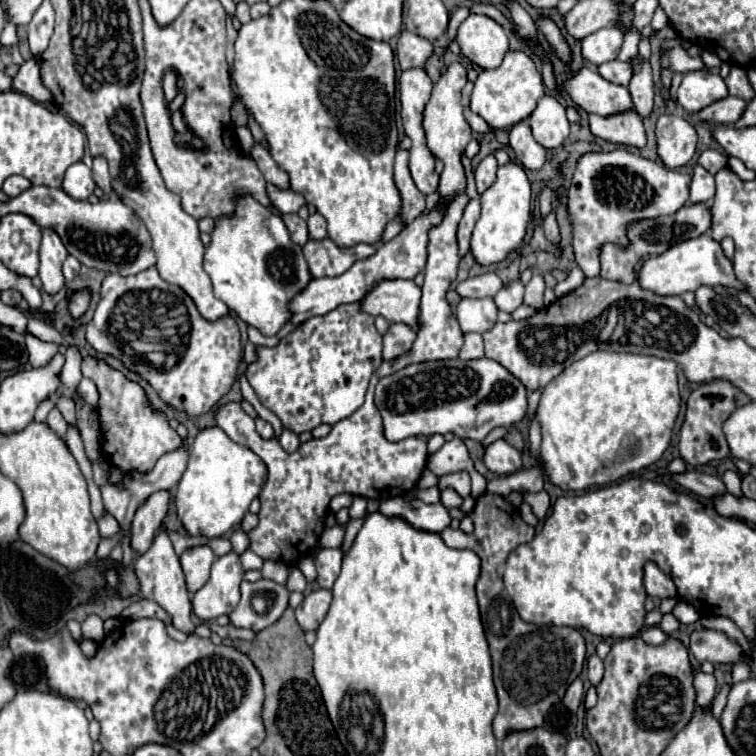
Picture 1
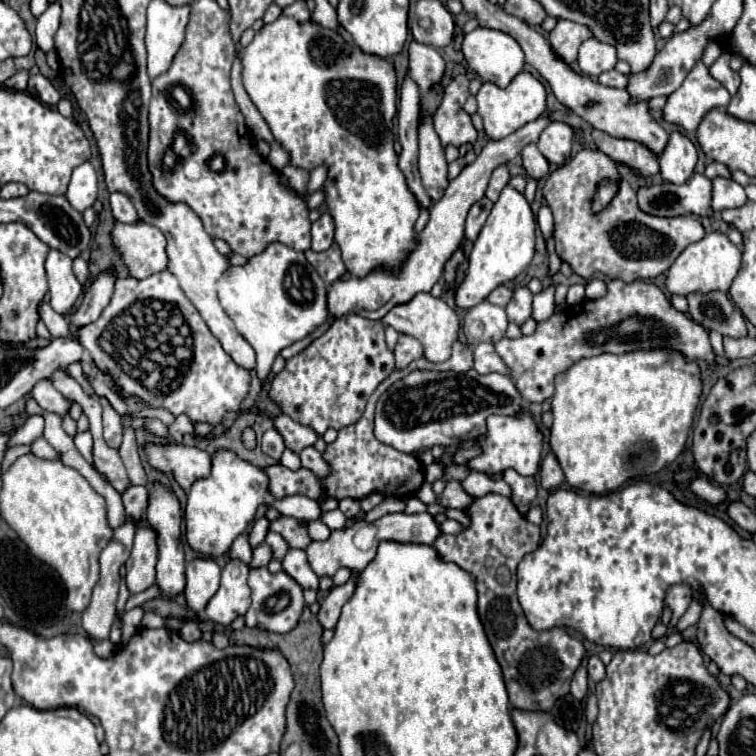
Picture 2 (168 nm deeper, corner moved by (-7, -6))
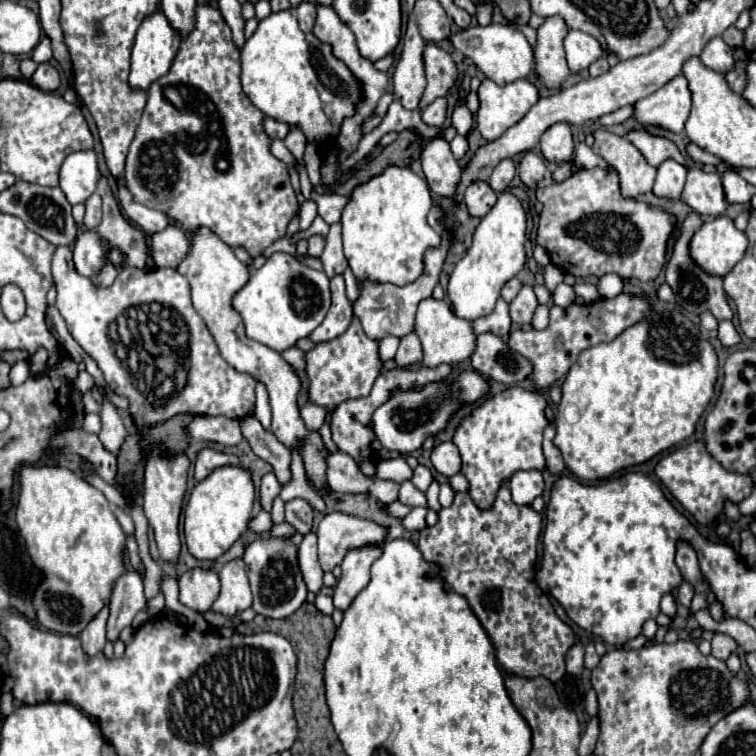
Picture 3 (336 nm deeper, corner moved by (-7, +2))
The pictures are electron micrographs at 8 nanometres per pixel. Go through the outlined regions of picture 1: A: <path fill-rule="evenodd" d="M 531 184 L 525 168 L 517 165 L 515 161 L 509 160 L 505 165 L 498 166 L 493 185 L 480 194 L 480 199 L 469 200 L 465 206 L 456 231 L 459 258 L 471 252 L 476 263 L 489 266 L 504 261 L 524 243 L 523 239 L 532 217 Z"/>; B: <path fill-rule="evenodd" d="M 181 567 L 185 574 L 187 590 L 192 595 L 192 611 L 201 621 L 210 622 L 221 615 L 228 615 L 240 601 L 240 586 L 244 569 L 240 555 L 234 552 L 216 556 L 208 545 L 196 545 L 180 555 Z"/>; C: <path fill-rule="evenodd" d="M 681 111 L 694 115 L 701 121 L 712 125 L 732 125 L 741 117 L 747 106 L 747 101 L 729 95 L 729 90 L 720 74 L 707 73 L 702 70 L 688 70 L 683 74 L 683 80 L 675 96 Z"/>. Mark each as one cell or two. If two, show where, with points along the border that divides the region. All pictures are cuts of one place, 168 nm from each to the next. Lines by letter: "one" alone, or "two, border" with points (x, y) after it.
A: two, border (480, 199), (478, 217), (473, 225), (469, 240), (470, 251)
B: two, border (216, 556), (210, 566), (208, 579), (191, 594)
C: two, border (729, 95), (707, 104), (692, 114)

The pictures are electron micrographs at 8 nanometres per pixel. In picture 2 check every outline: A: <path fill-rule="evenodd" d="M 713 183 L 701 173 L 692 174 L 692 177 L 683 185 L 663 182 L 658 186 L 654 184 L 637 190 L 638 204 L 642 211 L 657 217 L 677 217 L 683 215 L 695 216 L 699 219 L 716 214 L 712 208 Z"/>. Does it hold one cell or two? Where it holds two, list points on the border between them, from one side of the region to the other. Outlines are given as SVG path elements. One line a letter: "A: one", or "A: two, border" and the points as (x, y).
A: one

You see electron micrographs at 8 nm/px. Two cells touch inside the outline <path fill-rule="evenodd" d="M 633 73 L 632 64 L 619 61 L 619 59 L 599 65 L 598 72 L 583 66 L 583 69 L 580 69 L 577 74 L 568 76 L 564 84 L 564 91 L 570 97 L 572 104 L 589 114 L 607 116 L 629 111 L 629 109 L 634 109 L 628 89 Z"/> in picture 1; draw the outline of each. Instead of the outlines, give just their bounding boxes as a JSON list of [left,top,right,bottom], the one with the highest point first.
[[598,59,634,87],[564,66,634,116]]

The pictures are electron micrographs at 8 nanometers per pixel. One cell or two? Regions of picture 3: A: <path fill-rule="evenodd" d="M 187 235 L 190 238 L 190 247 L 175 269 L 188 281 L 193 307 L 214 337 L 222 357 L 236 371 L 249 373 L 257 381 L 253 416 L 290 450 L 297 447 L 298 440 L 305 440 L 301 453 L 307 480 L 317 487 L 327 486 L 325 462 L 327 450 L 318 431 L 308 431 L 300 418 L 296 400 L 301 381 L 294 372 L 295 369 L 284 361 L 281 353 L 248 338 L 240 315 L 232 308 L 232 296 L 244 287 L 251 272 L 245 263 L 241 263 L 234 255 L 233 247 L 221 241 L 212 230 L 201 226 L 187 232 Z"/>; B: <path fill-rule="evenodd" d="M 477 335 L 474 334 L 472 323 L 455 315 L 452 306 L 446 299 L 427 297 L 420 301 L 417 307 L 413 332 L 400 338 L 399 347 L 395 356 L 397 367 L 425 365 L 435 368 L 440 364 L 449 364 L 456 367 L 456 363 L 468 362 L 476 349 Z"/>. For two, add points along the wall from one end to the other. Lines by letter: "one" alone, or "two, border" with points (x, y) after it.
A: two, border (257, 381), (259, 380), (267, 390), (270, 408), (269, 428)
B: two, border (412, 332), (420, 341), (422, 349), (421, 363)

